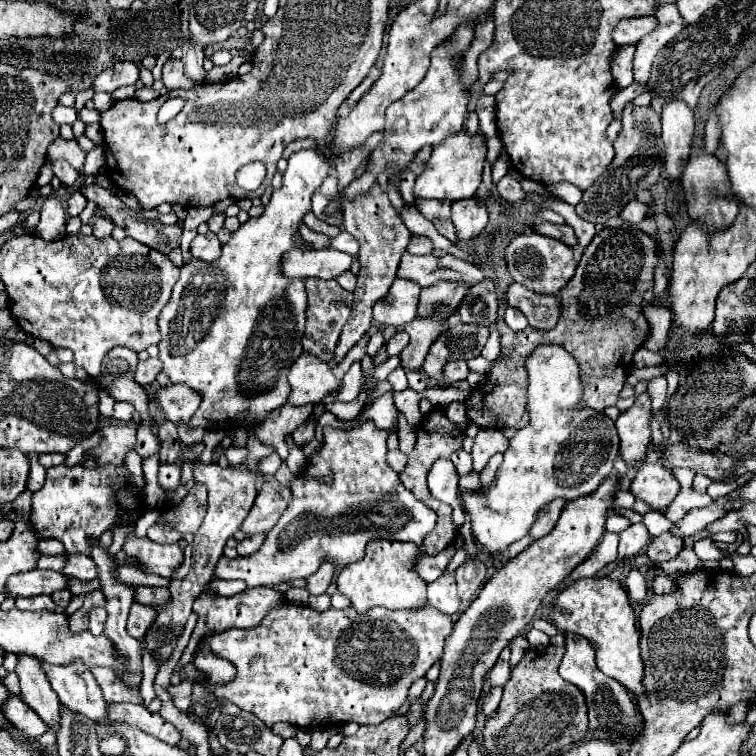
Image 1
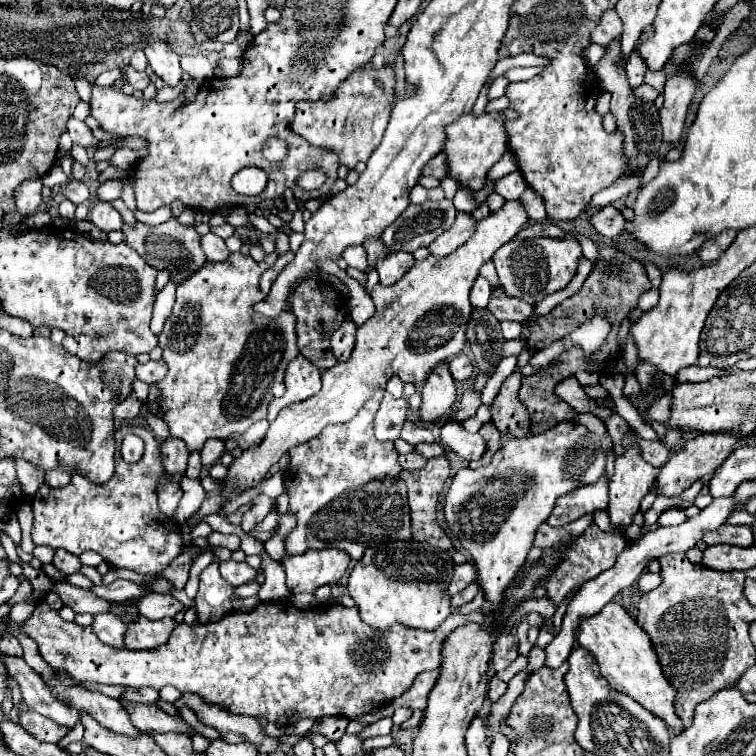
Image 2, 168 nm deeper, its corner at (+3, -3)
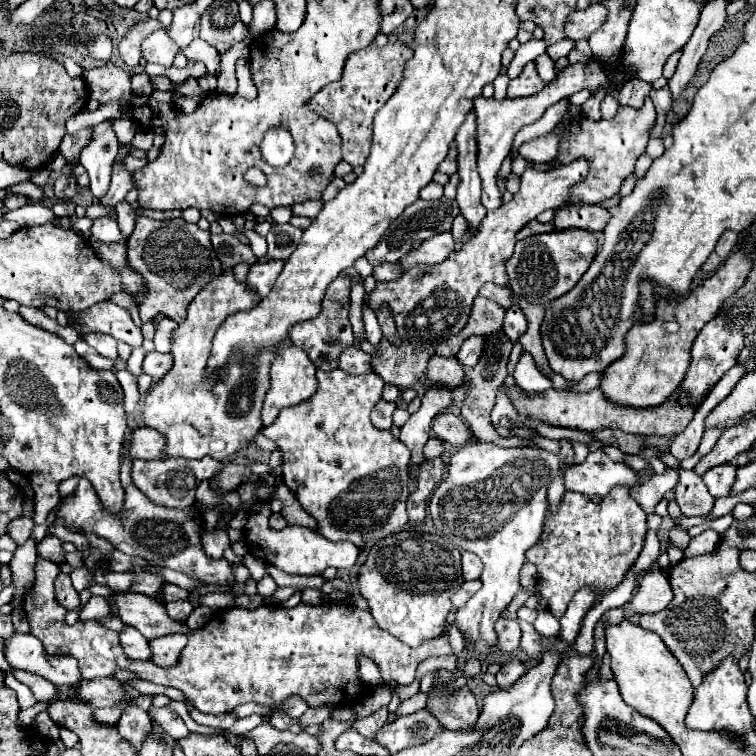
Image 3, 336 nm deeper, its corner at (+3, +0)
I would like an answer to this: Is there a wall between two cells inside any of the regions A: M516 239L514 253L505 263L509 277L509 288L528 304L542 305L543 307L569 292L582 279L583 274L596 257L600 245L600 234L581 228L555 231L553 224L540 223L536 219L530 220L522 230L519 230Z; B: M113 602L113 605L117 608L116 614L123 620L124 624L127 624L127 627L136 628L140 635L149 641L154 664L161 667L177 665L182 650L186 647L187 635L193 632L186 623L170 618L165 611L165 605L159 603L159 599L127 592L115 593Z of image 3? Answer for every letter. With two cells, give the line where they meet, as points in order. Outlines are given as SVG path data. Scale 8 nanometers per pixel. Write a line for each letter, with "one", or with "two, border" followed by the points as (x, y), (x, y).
A: two, border (554, 231), (535, 233), (517, 241)
B: two, border (186, 635), (183, 632), (167, 633), (149, 641)

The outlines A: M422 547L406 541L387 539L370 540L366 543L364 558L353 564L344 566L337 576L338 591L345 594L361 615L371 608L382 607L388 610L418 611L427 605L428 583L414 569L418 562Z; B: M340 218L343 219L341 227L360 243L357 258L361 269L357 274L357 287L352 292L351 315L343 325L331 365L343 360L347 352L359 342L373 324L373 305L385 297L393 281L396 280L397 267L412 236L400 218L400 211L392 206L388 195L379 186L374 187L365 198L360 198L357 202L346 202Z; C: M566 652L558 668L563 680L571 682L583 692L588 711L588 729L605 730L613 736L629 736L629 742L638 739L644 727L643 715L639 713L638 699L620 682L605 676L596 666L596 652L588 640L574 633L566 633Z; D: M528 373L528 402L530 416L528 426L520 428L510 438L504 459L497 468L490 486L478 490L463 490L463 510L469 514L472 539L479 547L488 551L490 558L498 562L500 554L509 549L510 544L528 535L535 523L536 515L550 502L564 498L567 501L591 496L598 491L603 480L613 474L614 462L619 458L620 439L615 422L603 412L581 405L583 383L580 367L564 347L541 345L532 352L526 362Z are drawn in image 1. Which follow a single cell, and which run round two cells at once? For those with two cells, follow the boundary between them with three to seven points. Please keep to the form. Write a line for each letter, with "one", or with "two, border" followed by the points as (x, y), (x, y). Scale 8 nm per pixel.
A: one
B: one
C: one
D: one

